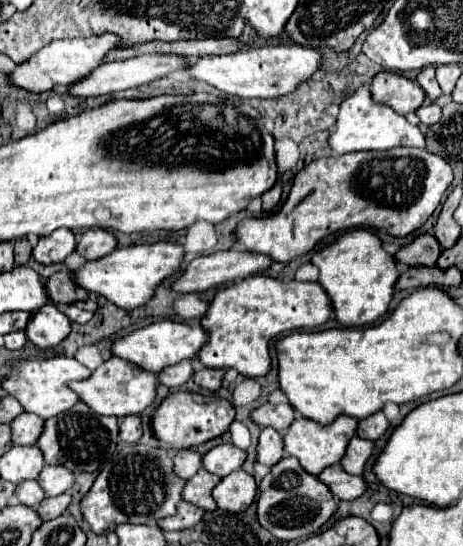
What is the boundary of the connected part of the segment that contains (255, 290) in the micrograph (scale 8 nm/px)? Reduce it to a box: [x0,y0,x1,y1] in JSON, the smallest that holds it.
[198,274,332,378]

